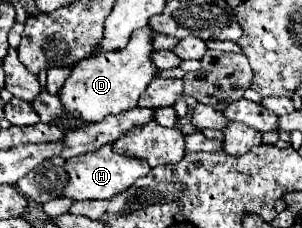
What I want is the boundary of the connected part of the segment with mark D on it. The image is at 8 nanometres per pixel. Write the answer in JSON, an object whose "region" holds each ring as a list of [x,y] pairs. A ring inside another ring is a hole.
{"region":[[[146,26],[132,40],[128,42],[128,48],[124,52],[110,52],[104,56],[90,56],[84,58],[78,66],[74,66],[72,74],[66,78],[62,90],[58,92],[64,116],[72,118],[78,116],[82,122],[100,122],[100,118],[108,114],[120,114],[124,110],[136,108],[140,94],[146,90],[150,80],[154,80],[156,68],[150,60],[152,44],[150,44],[152,28]]]}

